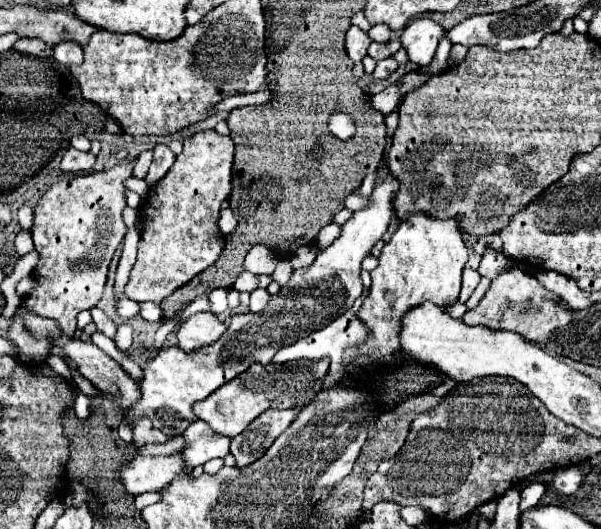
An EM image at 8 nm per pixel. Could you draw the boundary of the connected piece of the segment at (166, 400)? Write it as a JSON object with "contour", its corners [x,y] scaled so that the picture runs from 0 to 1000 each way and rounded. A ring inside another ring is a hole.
{"contour":[[[636,310],[629,318],[629,352],[619,363],[619,382],[609,397],[596,397],[589,401],[589,408],[569,427],[569,442],[562,454],[556,454],[556,461],[549,461],[539,476],[532,476],[526,484],[526,495],[512,507],[496,507],[486,518],[486,529],[476,544],[469,544],[466,556],[453,560],[446,578],[433,590],[433,594],[389,594],[386,609],[379,616],[379,624],[369,631],[369,639],[363,647],[356,647],[356,654],[339,654],[323,669],[306,669],[303,658],[296,654],[283,654],[283,658],[270,658],[263,665],[260,677],[243,673],[246,658],[236,658],[233,665],[223,665],[223,673],[216,673],[220,681],[226,681],[233,688],[233,696],[240,699],[240,718],[233,726],[236,737],[236,756],[230,764],[243,764],[243,786],[253,794],[256,809],[270,813],[280,828],[306,820],[309,805],[316,805],[316,798],[329,794],[319,764],[329,756],[346,752],[356,737],[363,737],[366,730],[373,730],[376,722],[383,722],[386,715],[393,715],[396,707],[409,703],[416,688],[433,684],[433,688],[446,688],[453,681],[453,673],[469,658],[479,654],[486,647],[493,647],[496,639],[522,628],[526,620],[536,620],[542,612],[549,612],[556,601],[562,601],[562,594],[572,594],[576,586],[586,582],[589,567],[596,560],[602,560],[602,533],[599,533],[599,495],[606,491],[606,484],[612,480],[612,473],[619,473],[619,465],[639,446],[639,439],[646,435],[649,412],[652,412],[652,374],[662,359],[662,344],[649,333],[646,318]]]}

